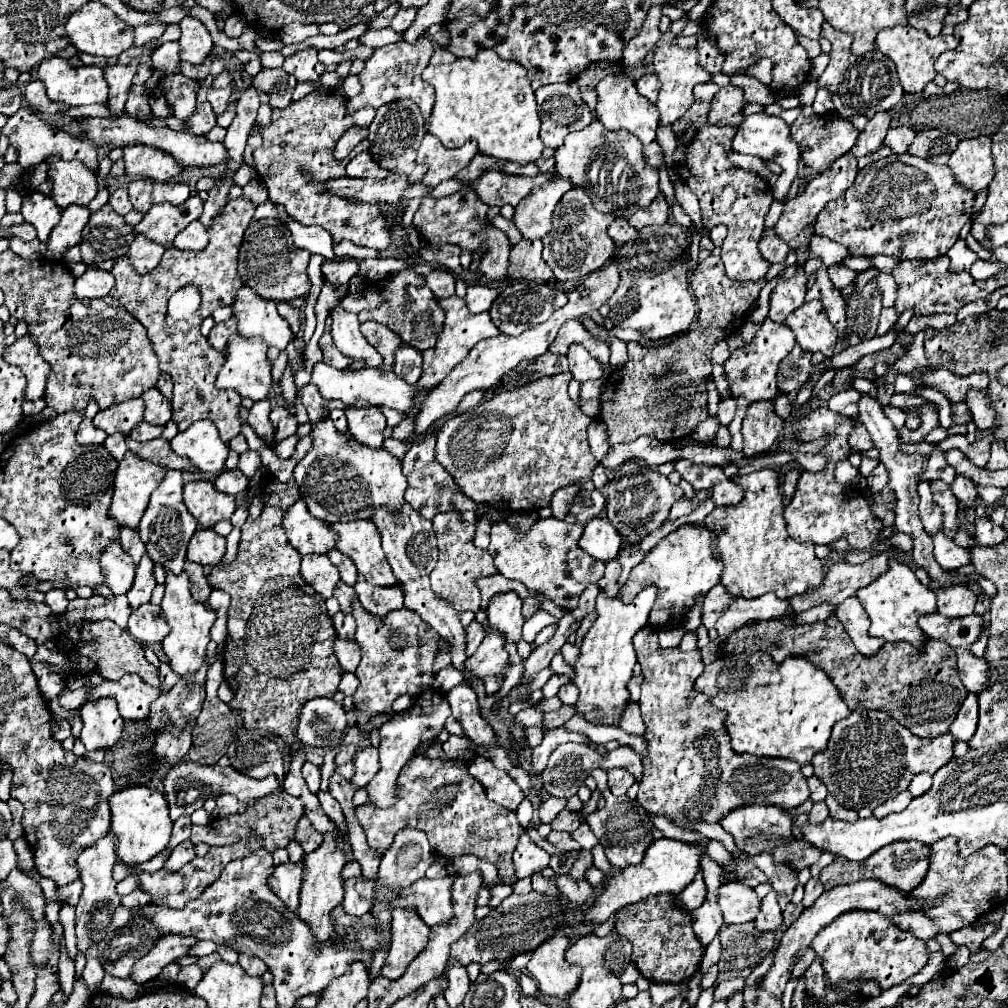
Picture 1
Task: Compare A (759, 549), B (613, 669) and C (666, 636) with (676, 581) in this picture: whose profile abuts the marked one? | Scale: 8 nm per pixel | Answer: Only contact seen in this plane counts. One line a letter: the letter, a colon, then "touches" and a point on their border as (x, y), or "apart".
A: touches (713, 553)
B: touches (637, 595)
C: touches (670, 627)

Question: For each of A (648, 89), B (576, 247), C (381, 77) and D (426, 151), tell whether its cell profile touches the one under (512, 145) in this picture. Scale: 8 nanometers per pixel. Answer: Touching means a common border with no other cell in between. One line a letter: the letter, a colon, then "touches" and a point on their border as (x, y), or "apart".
A: apart
B: apart
C: touches (432, 87)
D: touches (453, 148)

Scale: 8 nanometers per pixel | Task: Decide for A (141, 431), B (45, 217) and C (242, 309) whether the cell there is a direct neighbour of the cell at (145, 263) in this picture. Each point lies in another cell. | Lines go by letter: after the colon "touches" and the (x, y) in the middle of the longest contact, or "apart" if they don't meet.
A: apart
B: apart
C: apart

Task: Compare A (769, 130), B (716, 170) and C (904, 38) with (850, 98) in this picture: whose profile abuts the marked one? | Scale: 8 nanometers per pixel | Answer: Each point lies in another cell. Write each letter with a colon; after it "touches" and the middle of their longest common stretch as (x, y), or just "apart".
A: apart
B: apart
C: touches (896, 68)

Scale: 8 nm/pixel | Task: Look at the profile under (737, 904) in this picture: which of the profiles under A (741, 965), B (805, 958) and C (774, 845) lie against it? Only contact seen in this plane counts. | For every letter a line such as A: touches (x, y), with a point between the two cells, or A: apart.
A: touches (740, 923)
B: apart
C: apart

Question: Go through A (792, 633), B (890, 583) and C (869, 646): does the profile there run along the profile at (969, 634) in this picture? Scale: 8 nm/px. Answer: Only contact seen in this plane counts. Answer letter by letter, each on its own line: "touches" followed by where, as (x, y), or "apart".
A: touches (942, 640)
B: touches (919, 625)
C: apart

